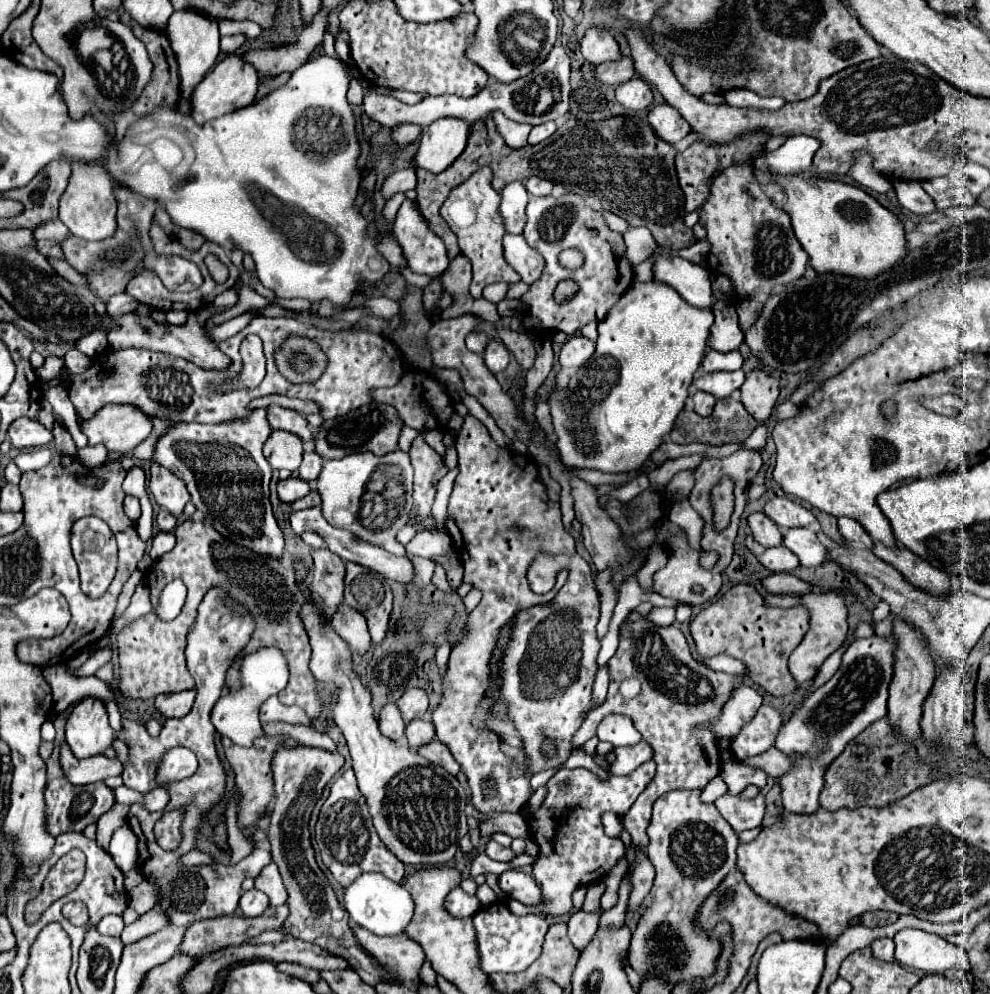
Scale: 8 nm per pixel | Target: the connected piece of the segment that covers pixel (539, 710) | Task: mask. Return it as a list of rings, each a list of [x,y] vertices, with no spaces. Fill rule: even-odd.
[[[540,554],[538,562],[534,562],[534,566],[530,566],[528,580],[530,582],[544,582],[546,572],[552,572],[552,570],[568,570],[570,574],[568,574],[566,584],[556,594],[556,598],[550,600],[548,604],[532,606],[530,610],[524,610],[522,614],[518,614],[516,626],[512,632],[512,640],[508,644],[508,650],[504,652],[502,662],[500,662],[502,684],[500,684],[500,692],[498,692],[498,702],[502,702],[506,706],[506,716],[514,722],[516,730],[526,740],[524,750],[526,750],[526,758],[532,762],[530,764],[532,772],[556,768],[558,764],[562,764],[570,756],[570,752],[572,752],[570,738],[582,726],[584,712],[592,708],[592,682],[596,676],[596,656],[600,650],[600,642],[596,638],[600,600],[598,600],[598,592],[594,586],[590,564],[580,554],[574,554],[570,558]],[[544,738],[554,742],[556,754],[552,758],[544,758],[544,754],[542,754]]]

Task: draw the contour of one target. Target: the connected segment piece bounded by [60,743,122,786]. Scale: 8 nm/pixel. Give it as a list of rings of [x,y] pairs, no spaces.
[[[66,743],[60,746],[60,766],[62,766],[62,772],[68,778],[68,782],[72,782],[74,786],[92,784],[98,780],[106,780],[108,776],[122,774],[120,760],[110,760],[106,756],[78,760],[78,758],[74,758],[74,754],[70,752]]]

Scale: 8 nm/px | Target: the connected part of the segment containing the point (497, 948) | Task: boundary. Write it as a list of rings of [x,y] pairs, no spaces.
[[[496,900],[490,906],[484,906],[474,914],[474,926],[478,934],[478,952],[480,966],[484,972],[524,972],[540,954],[544,934],[548,932],[548,922],[544,916],[526,914],[516,916],[510,912],[504,900]]]

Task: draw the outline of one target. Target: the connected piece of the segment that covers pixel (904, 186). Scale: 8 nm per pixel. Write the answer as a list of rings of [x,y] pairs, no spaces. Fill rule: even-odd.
[[[892,181],[894,190],[898,194],[898,201],[904,208],[908,208],[914,214],[932,214],[936,210],[934,200],[922,190],[920,182]]]

